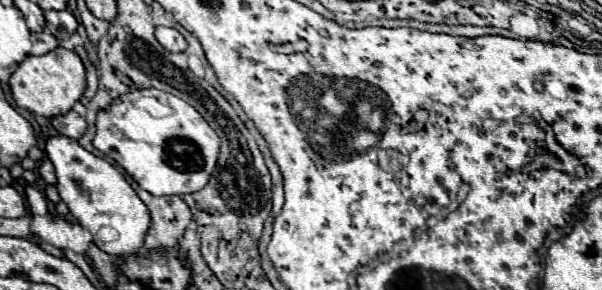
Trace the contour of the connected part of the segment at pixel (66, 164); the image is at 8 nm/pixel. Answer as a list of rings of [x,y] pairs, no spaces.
[[[65,135],[49,137],[45,143],[45,153],[49,161],[55,165],[59,197],[61,201],[65,201],[73,217],[81,225],[85,225],[93,235],[97,235],[101,227],[111,227],[117,231],[117,239],[113,241],[95,239],[95,245],[113,257],[139,251],[143,247],[143,239],[151,221],[149,209],[137,197],[137,193],[127,183],[123,173],[119,173],[107,159],[89,153],[75,139],[69,139]]]

